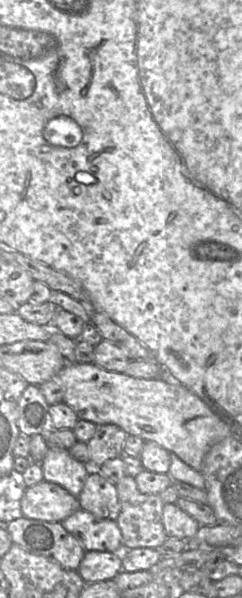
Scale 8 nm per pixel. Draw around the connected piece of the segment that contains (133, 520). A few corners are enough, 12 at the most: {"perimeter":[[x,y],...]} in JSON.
{"perimeter":[[133,477],[115,484],[122,547],[157,548],[168,538],[165,503]]}

